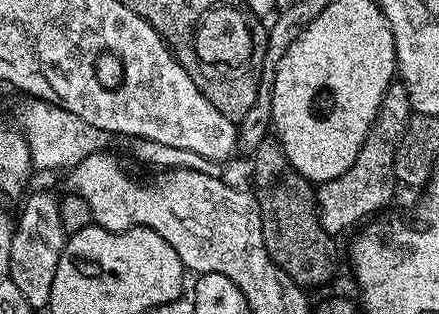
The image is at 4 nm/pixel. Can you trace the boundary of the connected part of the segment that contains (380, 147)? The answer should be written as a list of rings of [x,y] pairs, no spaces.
[[[394,81],[383,96],[377,119],[369,130],[363,148],[359,148],[359,156],[355,156],[355,164],[351,164],[343,176],[335,176],[335,180],[327,180],[316,187],[318,220],[329,234],[339,236],[344,230],[352,231],[358,224],[380,215],[388,207],[385,205],[392,200],[395,187],[393,158],[397,155],[397,143],[401,141],[410,117],[409,93],[404,84]]]

